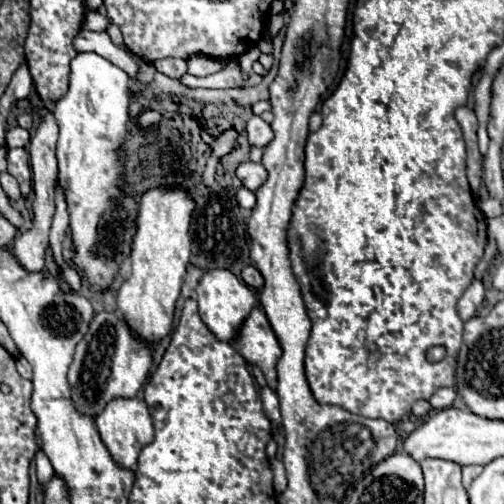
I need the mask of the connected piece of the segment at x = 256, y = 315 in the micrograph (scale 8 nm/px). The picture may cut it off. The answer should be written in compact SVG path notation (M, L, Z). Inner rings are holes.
M255 307L249 315L249 319L241 327L241 335L235 341L237 353L251 365L257 365L267 385L275 391L277 387L277 359L281 357L281 345L269 325L269 319L265 317L265 311L261 307Z

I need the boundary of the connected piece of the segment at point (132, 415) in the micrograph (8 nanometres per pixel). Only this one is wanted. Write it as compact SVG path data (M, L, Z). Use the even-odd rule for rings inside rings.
M135 397L135 399L113 399L111 403L107 403L105 411L97 417L95 425L99 429L101 441L105 443L107 451L117 461L117 465L121 465L123 469L135 471L137 457L139 457L141 449L145 445L149 445L153 441L153 435L155 435L153 421L151 421L151 415L149 415L145 401L141 401L139 397Z

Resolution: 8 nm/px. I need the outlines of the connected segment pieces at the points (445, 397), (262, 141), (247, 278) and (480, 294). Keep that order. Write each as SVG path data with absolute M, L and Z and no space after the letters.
M439 389L431 399L429 403L435 407L435 409L445 409L445 407L451 407L453 405L453 399L455 399L455 389Z
M257 115L247 123L247 135L249 135L249 143L253 147L261 147L261 149L265 145L269 145L269 141L273 139L271 127L261 117L257 117Z
M249 265L249 267L245 267L245 269L241 271L241 279L243 279L249 287L253 287L253 289L263 287L263 277L261 277L261 273L259 273L253 265Z
M474 279L473 283L467 287L467 291L463 293L463 297L457 303L457 313L463 321L471 319L477 313L477 307L484 300L485 288L482 281Z

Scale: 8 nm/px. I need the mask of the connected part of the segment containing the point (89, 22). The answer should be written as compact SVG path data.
M89 11L89 13L85 15L85 21L83 21L81 27L87 29L87 31L105 31L107 25L109 25L109 21L107 21L105 15L101 15L101 13L97 13L97 11Z

